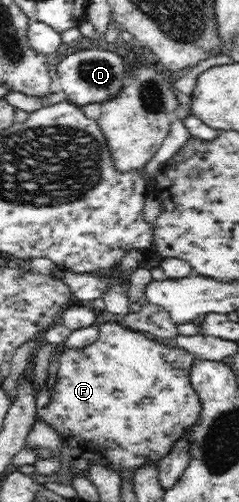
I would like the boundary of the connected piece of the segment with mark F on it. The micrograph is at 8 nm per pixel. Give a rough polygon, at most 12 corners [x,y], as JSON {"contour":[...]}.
{"contour":[[120,322],[58,357],[59,483],[160,462],[194,353]]}

